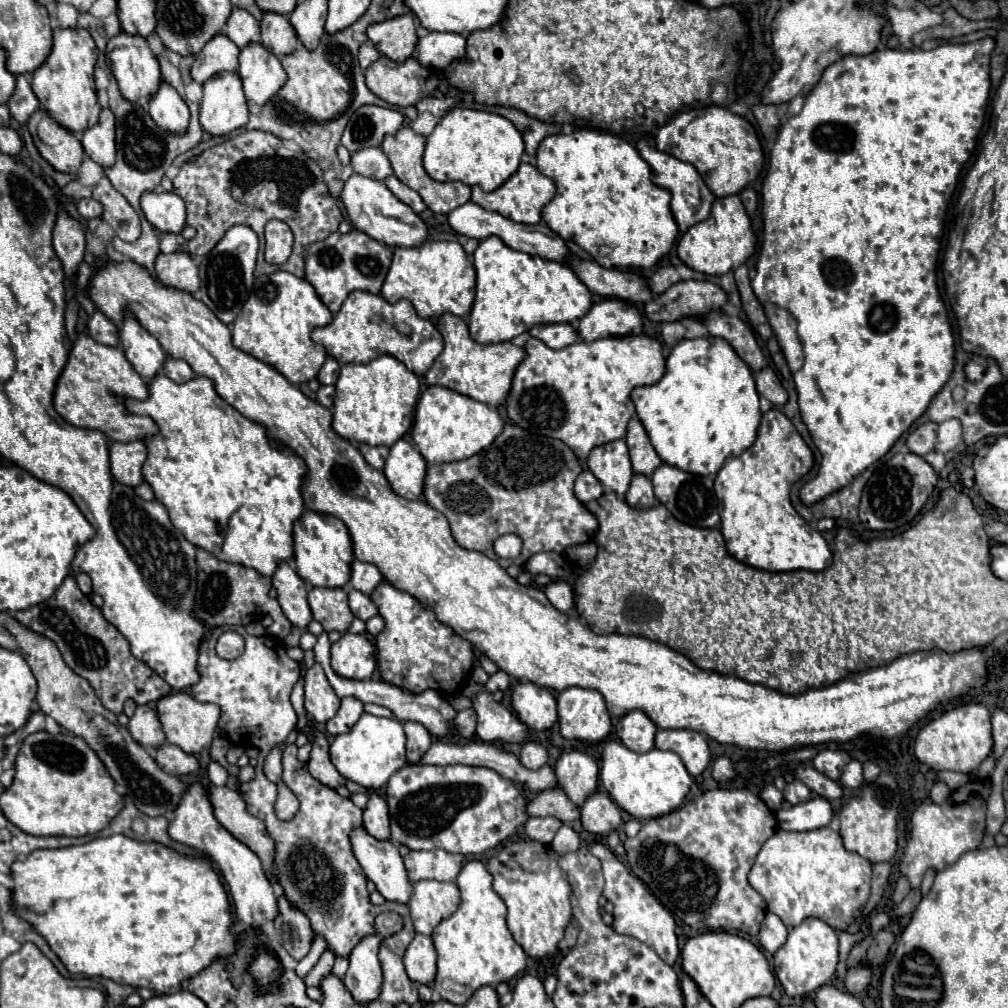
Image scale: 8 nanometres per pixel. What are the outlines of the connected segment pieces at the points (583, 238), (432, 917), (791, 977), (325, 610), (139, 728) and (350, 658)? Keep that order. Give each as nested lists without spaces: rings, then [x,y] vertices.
[[[575,130],[573,134],[547,136],[537,148],[537,168],[549,176],[555,186],[555,198],[543,208],[545,224],[563,240],[573,240],[603,268],[651,268],[673,246],[677,222],[671,214],[669,190],[653,184],[649,164],[627,140],[605,130]]]
[[[421,880],[413,884],[413,894],[409,898],[411,920],[419,934],[431,936],[433,928],[449,918],[461,904],[459,888],[455,882]]]
[[[807,918],[803,924],[791,928],[787,942],[773,956],[775,976],[779,978],[785,994],[791,998],[809,996],[819,986],[829,984],[829,980],[835,976],[837,948],[839,948],[839,942],[837,942],[835,930],[819,918]]]
[[[311,588],[307,598],[313,620],[317,620],[325,632],[345,632],[349,628],[353,614],[347,606],[347,592],[343,588]]]
[[[149,704],[135,708],[133,716],[129,718],[127,728],[129,728],[131,736],[145,748],[157,748],[165,742],[165,734],[163,734],[161,722],[157,718],[157,712]]]
[[[345,632],[335,644],[331,644],[331,666],[341,678],[369,680],[375,672],[375,646],[365,634]]]

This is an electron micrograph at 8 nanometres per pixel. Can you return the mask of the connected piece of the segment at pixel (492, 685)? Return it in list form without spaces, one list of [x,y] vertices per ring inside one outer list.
[[[499,670],[499,672],[495,672],[489,680],[487,680],[487,684],[485,684],[485,688],[489,690],[489,692],[495,692],[495,690],[507,690],[511,686],[511,676],[507,674],[507,672],[503,672],[503,670]]]

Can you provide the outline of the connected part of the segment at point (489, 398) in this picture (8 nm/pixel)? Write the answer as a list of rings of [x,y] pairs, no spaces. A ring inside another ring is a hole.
[[[441,314],[437,318],[437,330],[441,332],[445,340],[443,352],[435,358],[433,366],[423,376],[427,386],[445,386],[459,394],[465,394],[473,400],[479,400],[483,404],[499,406],[505,404],[511,380],[515,374],[515,368],[525,358],[525,350],[511,344],[511,342],[499,342],[499,344],[479,344],[471,340],[467,324],[463,318],[453,314]]]

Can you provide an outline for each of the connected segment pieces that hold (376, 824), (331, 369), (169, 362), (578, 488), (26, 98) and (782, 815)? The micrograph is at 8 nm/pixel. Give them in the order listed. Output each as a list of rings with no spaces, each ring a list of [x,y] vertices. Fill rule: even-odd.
[[[375,792],[369,794],[369,802],[367,802],[365,810],[363,810],[363,826],[371,836],[375,836],[379,840],[389,840],[391,838],[389,836],[387,802]]]
[[[327,356],[325,364],[321,366],[321,370],[317,374],[317,380],[321,384],[335,384],[337,376],[339,376],[339,364],[337,364],[337,360],[333,356]]]
[[[167,356],[165,358],[163,368],[161,368],[161,374],[169,376],[175,382],[187,382],[187,380],[191,380],[195,376],[193,370],[189,368],[189,364],[185,360],[177,360],[173,356]]]
[[[583,470],[577,478],[575,478],[575,496],[585,504],[589,500],[597,500],[603,492],[599,480],[589,472],[589,470]]]
[[[23,74],[17,76],[17,86],[15,86],[15,92],[11,94],[7,106],[11,110],[11,116],[21,124],[25,124],[29,120],[29,116],[39,108],[39,100],[33,94],[31,84],[27,82],[27,78]]]
[[[815,796],[809,802],[801,802],[791,806],[789,810],[779,810],[777,820],[779,828],[783,830],[817,830],[823,828],[831,822],[833,818],[833,808],[829,800]]]

